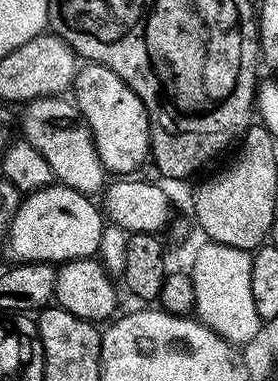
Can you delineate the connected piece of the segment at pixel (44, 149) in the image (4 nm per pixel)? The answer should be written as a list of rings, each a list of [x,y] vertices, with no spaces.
[[[66,97],[34,98],[26,103],[23,110],[22,141],[33,144],[45,160],[49,160],[52,175],[62,185],[80,190],[82,194],[95,196],[104,189],[105,171],[99,153],[95,147],[95,140],[87,123],[79,116],[78,109]]]

